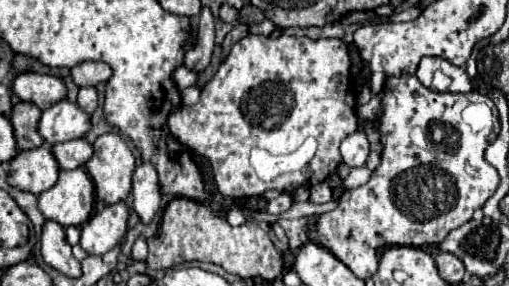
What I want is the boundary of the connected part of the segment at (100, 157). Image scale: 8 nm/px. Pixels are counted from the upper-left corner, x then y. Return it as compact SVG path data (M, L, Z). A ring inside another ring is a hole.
M117 132L103 134L93 144L93 158L85 164L87 174L95 182L95 194L105 204L115 204L131 192L135 172L135 156Z

